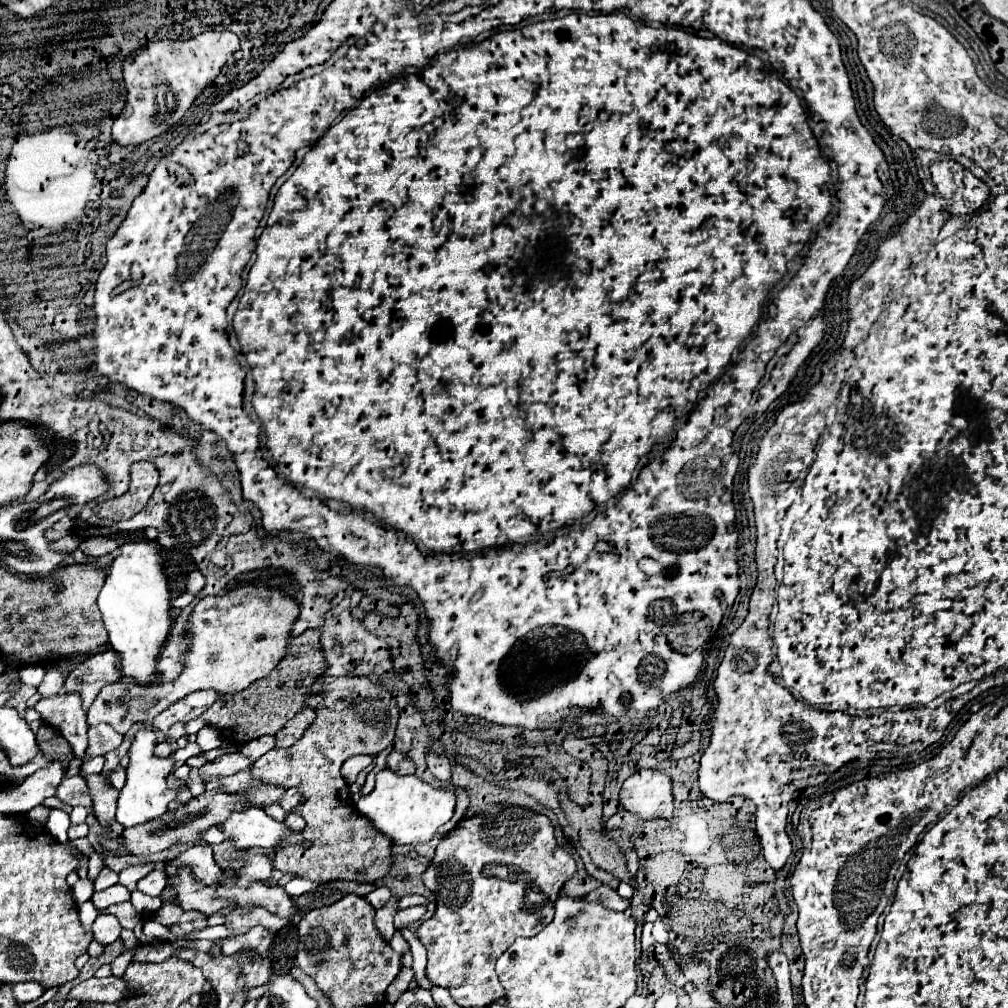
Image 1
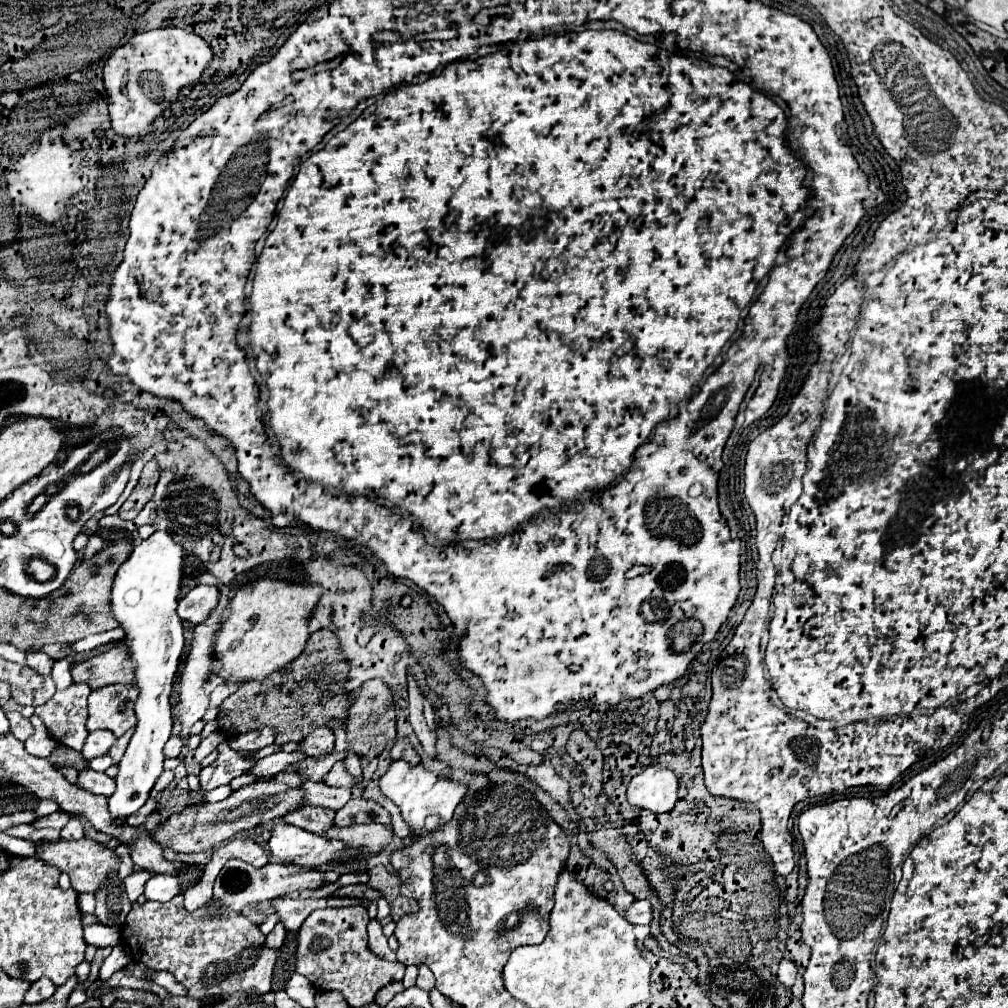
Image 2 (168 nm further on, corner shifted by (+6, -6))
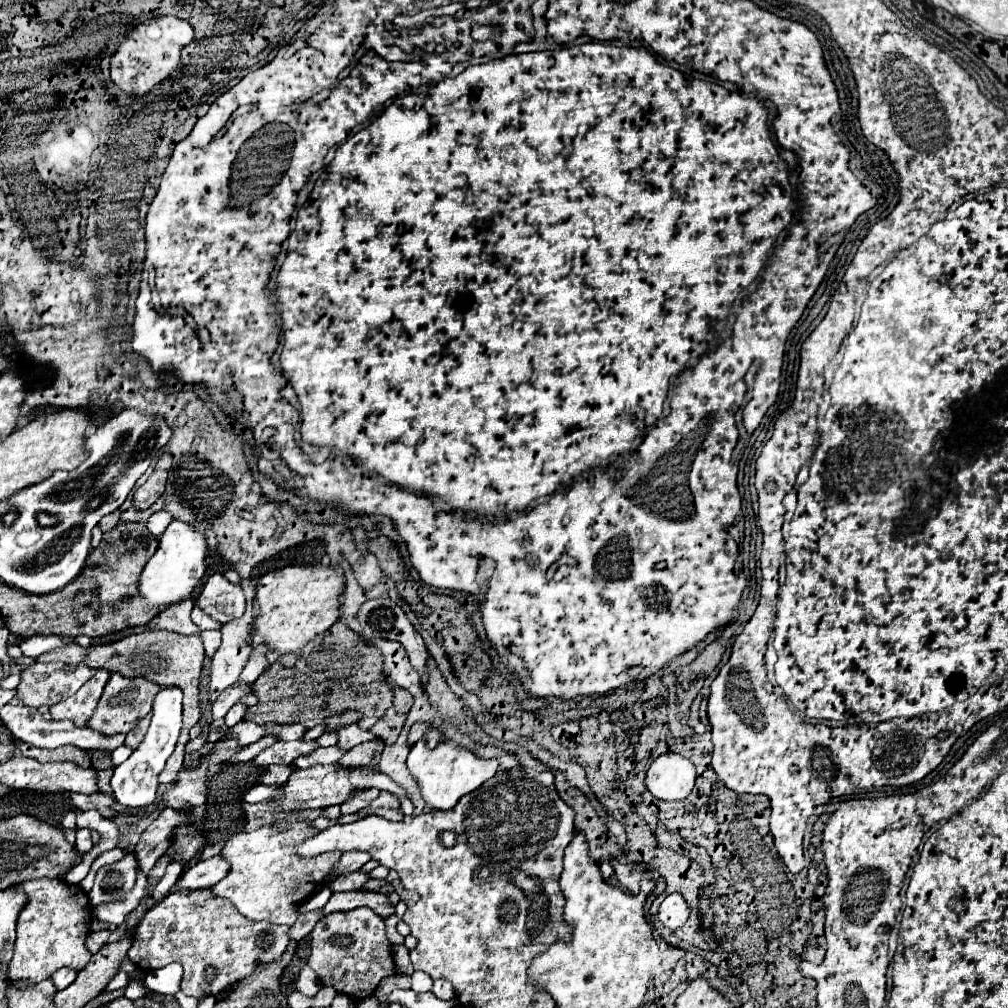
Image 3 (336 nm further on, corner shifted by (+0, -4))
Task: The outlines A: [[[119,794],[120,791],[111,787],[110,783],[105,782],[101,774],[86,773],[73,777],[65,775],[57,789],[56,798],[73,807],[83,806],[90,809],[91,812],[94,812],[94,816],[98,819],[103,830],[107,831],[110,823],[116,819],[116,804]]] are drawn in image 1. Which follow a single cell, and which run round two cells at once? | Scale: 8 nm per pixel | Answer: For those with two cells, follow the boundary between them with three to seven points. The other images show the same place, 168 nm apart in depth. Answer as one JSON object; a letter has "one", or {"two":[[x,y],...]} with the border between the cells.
{"A":{"two":[[82,775],[81,777],[87,786],[88,796],[92,801],[91,809]]}}

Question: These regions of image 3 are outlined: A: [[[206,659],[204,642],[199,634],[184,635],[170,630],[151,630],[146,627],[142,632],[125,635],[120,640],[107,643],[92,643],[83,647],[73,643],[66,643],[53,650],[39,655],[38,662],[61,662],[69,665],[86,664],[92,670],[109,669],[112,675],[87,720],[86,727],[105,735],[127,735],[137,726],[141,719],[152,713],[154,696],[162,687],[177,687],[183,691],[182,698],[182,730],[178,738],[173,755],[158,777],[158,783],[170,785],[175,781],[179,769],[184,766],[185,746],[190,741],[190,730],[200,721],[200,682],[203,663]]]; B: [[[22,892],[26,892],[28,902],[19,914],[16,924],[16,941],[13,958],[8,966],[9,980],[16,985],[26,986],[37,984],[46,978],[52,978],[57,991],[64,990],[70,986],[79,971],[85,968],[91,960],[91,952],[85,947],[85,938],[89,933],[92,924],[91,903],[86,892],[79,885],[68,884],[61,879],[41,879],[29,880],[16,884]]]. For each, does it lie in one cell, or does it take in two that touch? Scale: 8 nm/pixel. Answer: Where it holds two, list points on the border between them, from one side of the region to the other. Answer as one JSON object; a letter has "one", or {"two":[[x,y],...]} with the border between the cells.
{"A":{"two":[[112,673],[117,671],[127,677],[142,676],[162,686]]},"B":{"two":[[78,971],[73,967],[60,967],[49,976]]}}

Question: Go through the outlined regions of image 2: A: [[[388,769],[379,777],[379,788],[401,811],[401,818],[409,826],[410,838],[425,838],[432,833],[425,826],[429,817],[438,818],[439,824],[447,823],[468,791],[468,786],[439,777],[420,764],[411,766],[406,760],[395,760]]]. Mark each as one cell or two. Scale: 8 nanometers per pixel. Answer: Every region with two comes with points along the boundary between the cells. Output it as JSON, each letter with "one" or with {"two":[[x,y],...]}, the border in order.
{"A":"one"}

